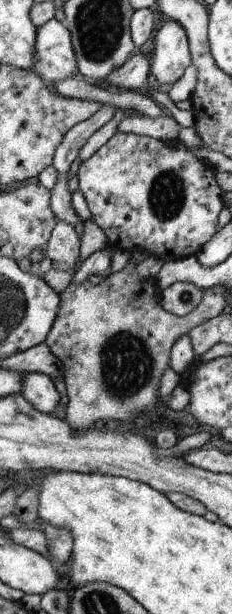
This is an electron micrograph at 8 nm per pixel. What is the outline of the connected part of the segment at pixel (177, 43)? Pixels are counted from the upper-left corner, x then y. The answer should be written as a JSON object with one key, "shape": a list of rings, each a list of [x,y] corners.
{"shape":[[[169,20],[152,39],[155,49],[150,58],[151,73],[161,85],[173,85],[192,64],[186,29]]]}

